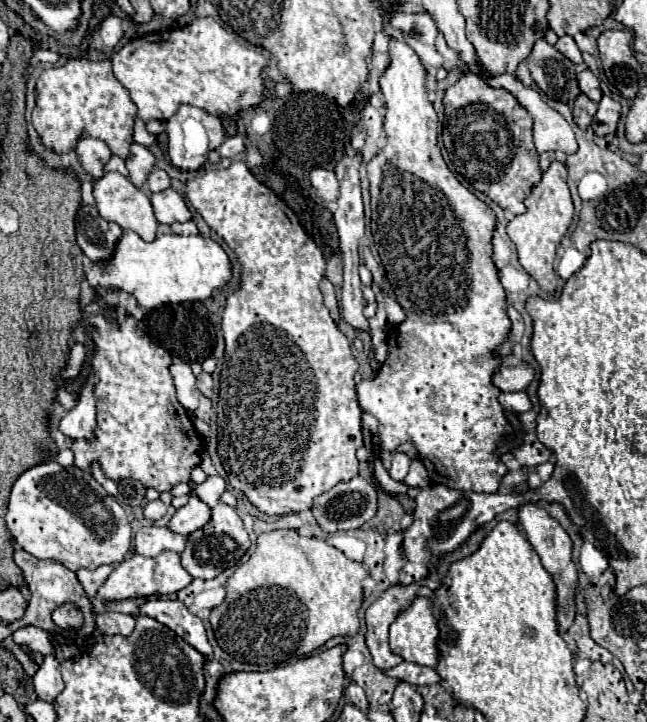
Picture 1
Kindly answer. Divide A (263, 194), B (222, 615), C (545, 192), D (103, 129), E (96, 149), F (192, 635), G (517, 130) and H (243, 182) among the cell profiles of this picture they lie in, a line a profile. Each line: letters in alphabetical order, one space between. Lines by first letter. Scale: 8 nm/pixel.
A H
B
C
D
E
F
G

